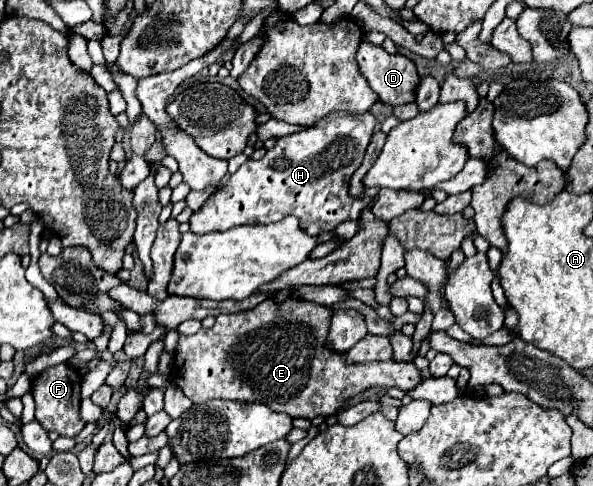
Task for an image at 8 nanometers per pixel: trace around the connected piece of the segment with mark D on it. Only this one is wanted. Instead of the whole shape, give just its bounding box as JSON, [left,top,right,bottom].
[357,40,419,106]

